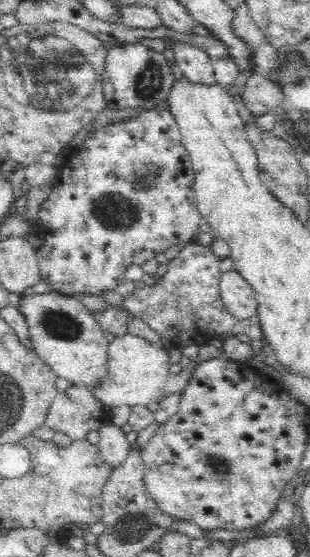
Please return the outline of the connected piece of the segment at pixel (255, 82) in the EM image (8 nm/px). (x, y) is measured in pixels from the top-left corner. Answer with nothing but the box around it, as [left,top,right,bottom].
[241,73,283,118]

